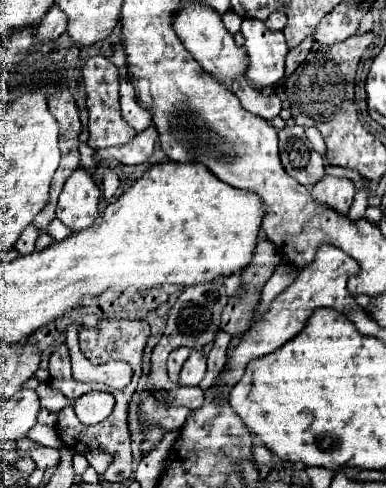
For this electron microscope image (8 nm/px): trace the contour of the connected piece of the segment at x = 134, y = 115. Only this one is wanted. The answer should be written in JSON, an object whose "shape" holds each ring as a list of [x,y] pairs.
{"shape":[[[120,77],[120,103],[122,103],[122,117],[132,125],[136,131],[144,131],[152,125],[152,115],[144,107],[140,107],[136,95],[134,95],[134,83],[132,77]]]}

